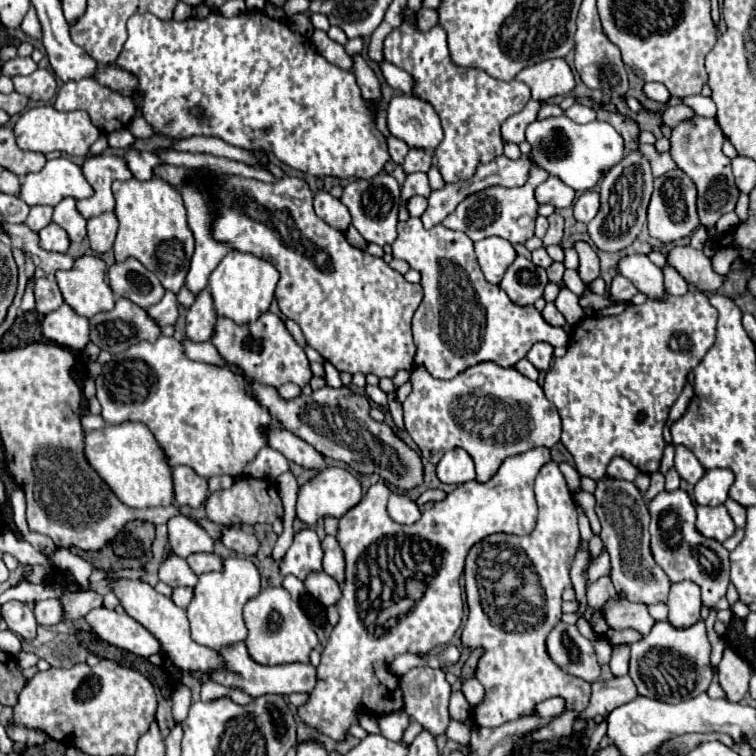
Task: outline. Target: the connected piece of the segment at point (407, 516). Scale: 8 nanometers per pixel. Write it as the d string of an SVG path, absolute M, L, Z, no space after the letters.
M394 493L394 495L390 495L390 501L388 501L388 515L396 523L412 525L412 523L416 523L420 519L420 509L410 497Z

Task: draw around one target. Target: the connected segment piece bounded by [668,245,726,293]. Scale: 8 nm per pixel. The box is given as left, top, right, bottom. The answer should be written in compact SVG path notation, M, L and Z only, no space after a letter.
M690 245L674 247L668 255L668 261L688 283L694 283L700 291L714 293L726 281L726 275L716 273L712 269L712 261L700 249L694 249Z

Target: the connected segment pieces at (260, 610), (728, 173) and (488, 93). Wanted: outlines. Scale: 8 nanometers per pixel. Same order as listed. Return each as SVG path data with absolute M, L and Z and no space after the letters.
M266 587L254 599L250 599L244 605L244 621L248 627L248 653L256 663L262 665L308 663L312 647L318 645L311 620L302 611L299 601L293 600L284 587Z
M694 115L692 121L680 121L680 125L676 125L676 129L672 129L672 135L670 135L670 155L676 167L682 169L696 183L698 215L700 215L702 227L712 227L722 215L734 211L736 201L740 197L740 191L734 183L730 159L722 153L724 141L726 137L720 125L716 123L716 119L700 117L700 115Z
M402 21L400 27L392 29L386 35L386 39L384 39L384 57L386 57L386 61L390 61L392 65L408 71L416 79L418 85L416 85L414 95L428 101L428 103L432 103L434 111L438 113L438 117L442 121L444 139L436 147L434 155L436 155L436 167L442 173L446 183L456 183L456 181L468 179L468 177L474 175L478 163L488 163L494 157L502 155L504 141L500 137L500 125L510 115L524 109L524 105L530 99L528 85L524 85L520 81L514 81L514 79L512 81L498 81L498 79L490 77L488 73L484 73L480 69L460 69L460 65L452 65L448 43L446 43L446 33L444 33L444 29L440 29L440 25L436 25L430 31L422 33L416 25L410 25L408 21Z

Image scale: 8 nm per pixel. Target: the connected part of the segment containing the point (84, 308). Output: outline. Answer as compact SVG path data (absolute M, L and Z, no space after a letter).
M78 257L76 267L56 273L64 301L84 317L114 307L112 289L106 283L106 265L100 257Z

